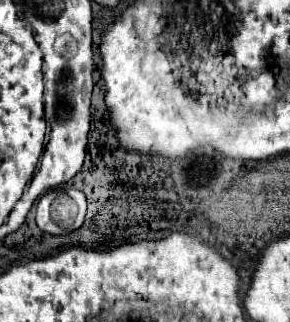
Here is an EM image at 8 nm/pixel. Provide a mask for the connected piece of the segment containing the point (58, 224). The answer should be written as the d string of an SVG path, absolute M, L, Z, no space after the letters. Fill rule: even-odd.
M55 188L41 196L37 204L37 226L49 234L77 230L85 218L85 194L75 188Z

